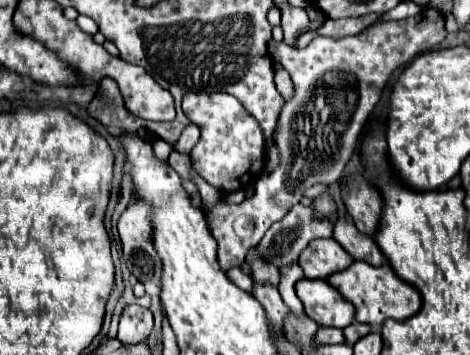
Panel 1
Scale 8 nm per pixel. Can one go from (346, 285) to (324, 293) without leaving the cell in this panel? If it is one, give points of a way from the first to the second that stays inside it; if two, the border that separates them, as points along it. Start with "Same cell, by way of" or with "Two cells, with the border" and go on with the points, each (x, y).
Two cells, with the border (327, 279), (328, 284), (336, 288), (344, 297), (344, 300), (347, 300), (354, 306), (355, 321)

